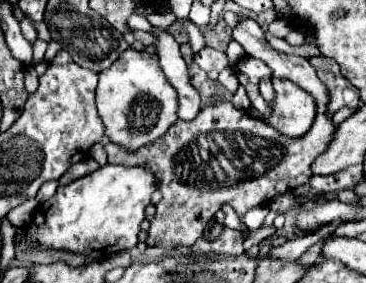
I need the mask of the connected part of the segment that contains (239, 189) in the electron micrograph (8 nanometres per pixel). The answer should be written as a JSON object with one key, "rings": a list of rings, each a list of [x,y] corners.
{"rings":[[[249,18],[233,28],[233,40],[243,46],[247,56],[263,60],[273,70],[273,77],[289,79],[305,88],[317,102],[315,120],[321,120],[321,126],[315,124],[301,138],[287,138],[275,132],[269,124],[253,118],[249,112],[237,110],[231,102],[221,102],[215,106],[205,106],[191,122],[177,120],[167,130],[167,136],[147,144],[147,148],[139,148],[139,152],[127,152],[115,144],[105,144],[103,148],[111,164],[143,166],[151,170],[159,182],[163,198],[157,204],[157,214],[147,230],[147,246],[159,246],[165,252],[173,248],[189,248],[201,238],[223,204],[237,204],[231,208],[245,212],[267,204],[267,198],[271,196],[295,190],[311,178],[311,164],[333,140],[337,126],[333,126],[333,120],[327,116],[329,92],[317,78],[309,60],[271,48],[261,26]]]}

